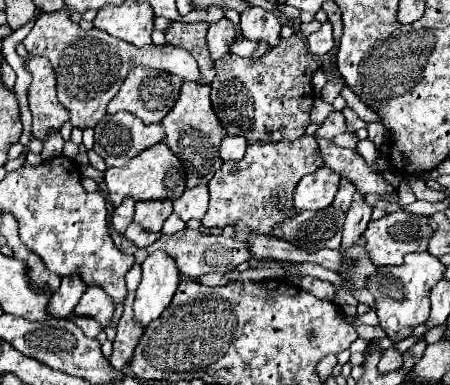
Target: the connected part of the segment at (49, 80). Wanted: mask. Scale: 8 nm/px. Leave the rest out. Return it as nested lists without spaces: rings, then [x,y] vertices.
[[[28,55],[22,61],[24,67],[32,73],[32,85],[28,89],[32,133],[38,139],[44,139],[50,129],[60,129],[70,115],[56,97],[56,77],[48,59],[40,55]]]

